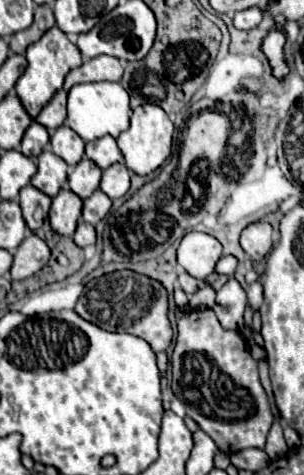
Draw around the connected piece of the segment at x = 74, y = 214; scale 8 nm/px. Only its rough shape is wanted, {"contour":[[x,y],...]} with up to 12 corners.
{"contour":[[63,186],[51,202],[51,228],[73,236],[83,200]]}

